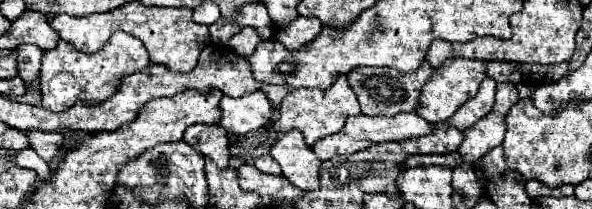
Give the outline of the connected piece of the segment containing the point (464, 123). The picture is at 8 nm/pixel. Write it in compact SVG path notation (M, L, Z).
M491 77L483 79L479 93L473 99L469 99L467 103L463 103L455 111L455 115L447 119L447 125L453 125L459 131L473 127L481 117L485 117L491 111L493 103L495 103L495 87L497 87L495 79L491 79Z

